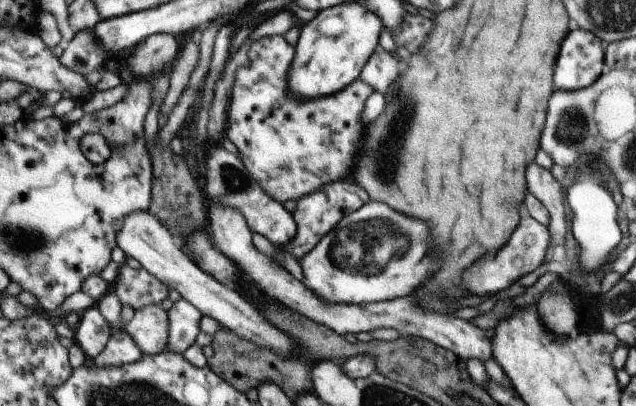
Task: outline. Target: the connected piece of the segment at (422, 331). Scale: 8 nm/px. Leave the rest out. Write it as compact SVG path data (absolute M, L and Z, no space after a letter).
M207 199L207 207L209 207L208 223L214 245L225 255L232 259L244 271L244 275L253 280L268 297L281 302L286 307L307 315L309 320L317 321L337 333L361 333L361 331L373 331L379 327L391 327L391 329L399 329L405 337L407 335L419 335L425 337L429 341L435 341L437 345L451 349L455 355L459 355L459 359L467 362L469 359L477 359L481 364L492 358L492 350L485 333L467 323L461 321L453 315L441 315L441 313L431 313L431 311L423 311L417 305L413 305L407 297L403 299L395 299L395 301L385 301L385 303L373 303L373 305L339 305L325 302L319 298L304 281L295 279L287 269L284 269L271 257L267 257L265 253L261 253L255 243L253 243L253 233L246 223L244 214L239 209L224 207L211 199Z

